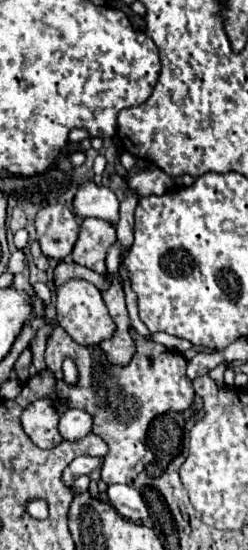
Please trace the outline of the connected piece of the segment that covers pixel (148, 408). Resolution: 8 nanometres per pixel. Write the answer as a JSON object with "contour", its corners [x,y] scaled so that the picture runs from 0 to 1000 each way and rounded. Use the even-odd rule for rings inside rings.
{"contour":[[[218,591],[218,605],[194,616],[194,631],[185,631],[185,664],[226,678],[234,689],[234,715],[242,722],[258,722],[282,740],[315,740],[355,747],[379,758],[379,787],[395,795],[411,795],[444,820],[419,831],[419,845],[411,845],[411,875],[427,882],[460,882],[460,878],[532,878],[548,871],[548,860],[560,862],[589,853],[593,845],[621,836],[617,824],[597,818],[589,824],[589,784],[605,765],[669,747],[750,747],[782,725],[782,707],[774,707],[774,693],[758,693],[742,685],[742,671],[750,671],[750,653],[718,642],[718,638],[685,638],[621,620],[581,620],[573,613],[548,613],[548,649],[532,653],[524,664],[508,667],[468,667],[468,664],[435,664],[419,656],[419,649],[403,649],[403,642],[387,642],[395,631],[331,631],[306,627],[290,620],[290,613],[274,605],[258,605],[258,598],[242,598],[234,591]],[[258,649],[290,649],[298,660],[315,664],[323,675],[323,700],[306,704],[274,704],[250,693],[250,678],[242,678],[242,664]]]}

